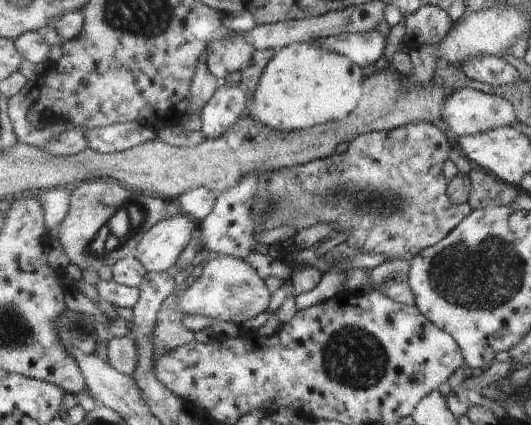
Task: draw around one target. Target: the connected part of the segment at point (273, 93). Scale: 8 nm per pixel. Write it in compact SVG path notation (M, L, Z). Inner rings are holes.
M310 42L293 43L277 50L267 65L246 112L257 122L281 132L305 130L331 121L347 120L363 96L366 69L347 56L319 48Z

